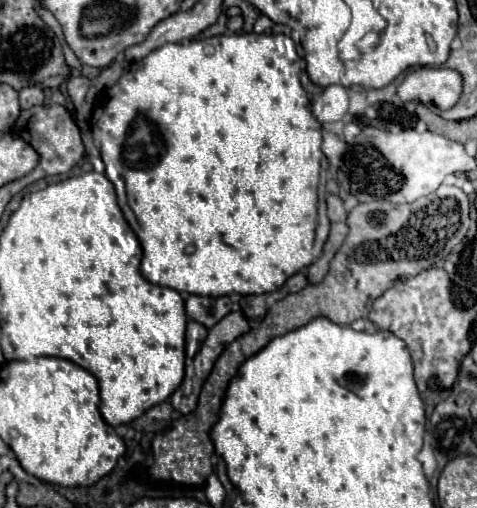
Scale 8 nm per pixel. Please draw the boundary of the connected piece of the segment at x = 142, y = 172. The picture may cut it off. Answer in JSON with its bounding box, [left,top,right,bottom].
[91,33,329,297]

